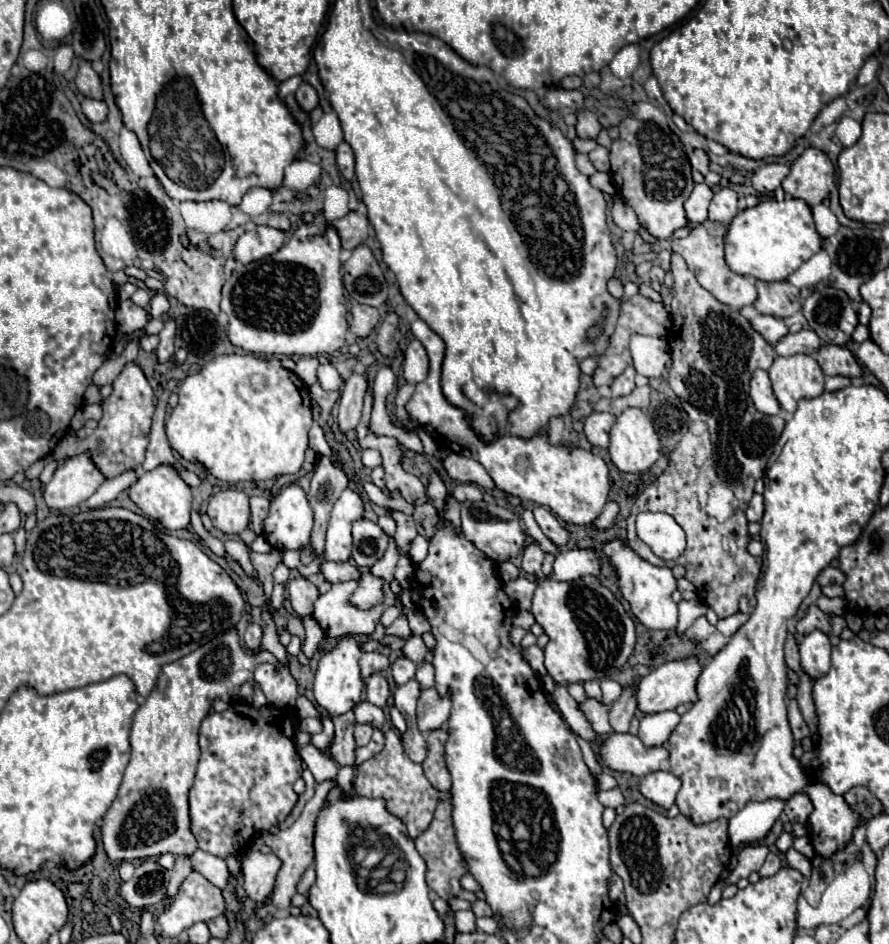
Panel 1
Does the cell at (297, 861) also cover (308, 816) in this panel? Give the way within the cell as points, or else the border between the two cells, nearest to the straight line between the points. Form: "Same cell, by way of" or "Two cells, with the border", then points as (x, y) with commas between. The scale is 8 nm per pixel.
Same cell, by way of (296, 843)

